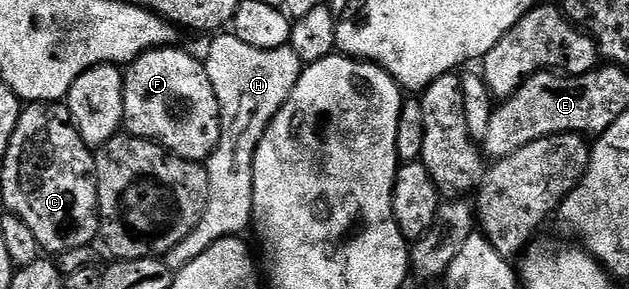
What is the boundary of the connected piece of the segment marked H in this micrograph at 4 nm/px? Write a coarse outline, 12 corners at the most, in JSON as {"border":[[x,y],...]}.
{"border":[[222,32],[204,57],[220,144],[175,272],[254,220],[256,148],[304,69]]}

